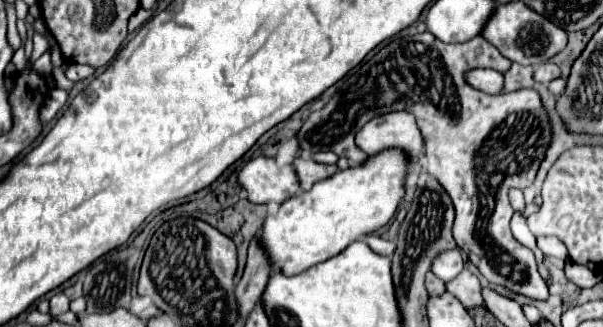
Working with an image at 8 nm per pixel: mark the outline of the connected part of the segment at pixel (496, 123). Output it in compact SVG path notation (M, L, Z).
M429 31L407 35L407 37L393 37L383 45L379 53L375 53L371 59L357 65L347 75L345 81L349 83L345 83L345 89L341 89L341 97L331 97L325 109L313 111L305 119L305 123L297 131L299 147L303 151L331 149L339 157L347 157L353 167L363 165L367 161L367 155L357 147L355 135L361 131L365 121L395 111L395 105L399 103L399 109L405 109L415 115L417 125L423 133L427 170L443 185L443 189L451 197L455 207L453 237L459 249L469 255L471 263L479 269L479 273L489 283L503 285L513 293L521 293L525 297L545 301L549 297L549 287L537 269L533 251L523 247L511 235L509 221L513 209L509 205L507 191L509 187L523 189L525 185L531 185L531 181L535 179L535 173L539 169L539 163L551 139L549 119L539 101L539 95L533 89L521 89L515 93L501 93L501 95L485 95L473 89L467 83L465 73L475 67L493 67L497 71L507 71L511 67L511 61L507 57L501 57L499 49L493 47L483 37L475 37L473 41L455 43L455 45L447 45L439 41Z

